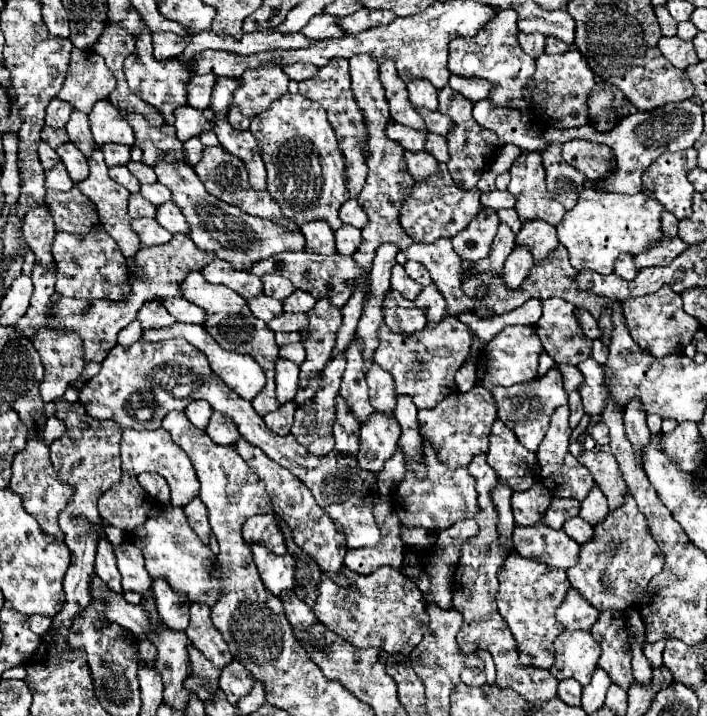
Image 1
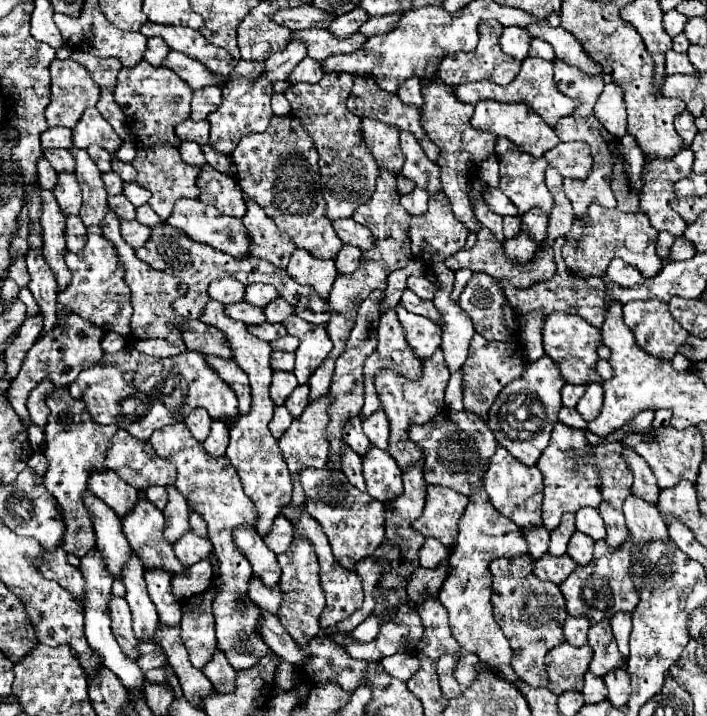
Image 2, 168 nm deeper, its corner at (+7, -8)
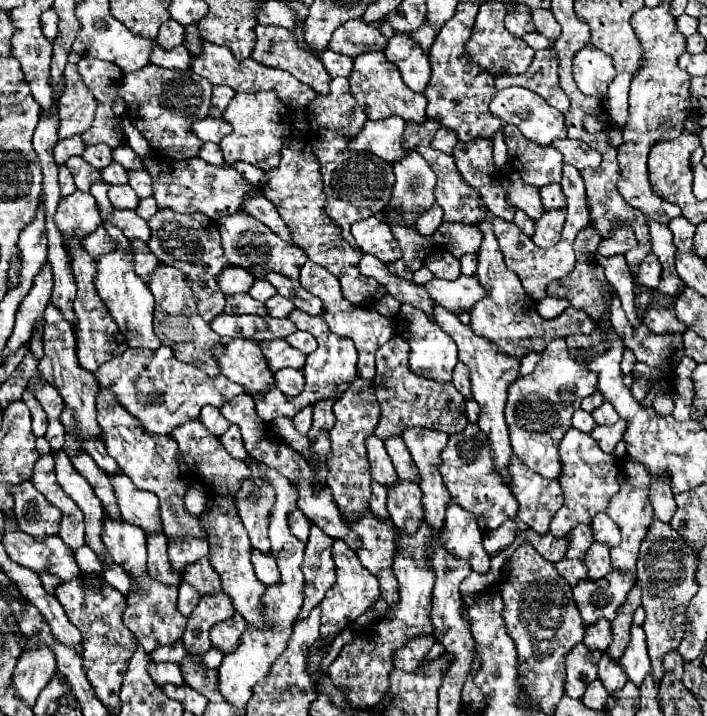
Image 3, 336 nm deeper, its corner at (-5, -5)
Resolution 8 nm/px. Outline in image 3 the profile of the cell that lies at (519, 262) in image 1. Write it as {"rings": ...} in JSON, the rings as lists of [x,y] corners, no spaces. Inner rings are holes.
{"rings":[[[548,210],[548,212],[544,212],[542,218],[536,222],[536,232],[532,236],[532,242],[540,248],[554,246],[560,240],[564,220],[566,220],[566,210]]]}

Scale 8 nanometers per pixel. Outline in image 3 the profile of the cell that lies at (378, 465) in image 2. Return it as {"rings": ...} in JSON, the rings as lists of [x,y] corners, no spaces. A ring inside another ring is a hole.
{"rings":[[[398,482],[398,486],[388,488],[388,512],[398,530],[416,530],[416,522],[424,518],[420,486],[414,482]]]}

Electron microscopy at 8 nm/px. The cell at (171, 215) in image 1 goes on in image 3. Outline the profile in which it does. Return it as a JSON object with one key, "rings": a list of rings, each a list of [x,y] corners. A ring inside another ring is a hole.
{"rings":[[[150,196],[150,198],[144,198],[144,200],[140,200],[140,204],[138,204],[138,208],[136,208],[136,214],[140,214],[140,218],[144,218],[144,220],[148,220],[154,212],[158,210],[158,206],[156,206],[156,200]]]}

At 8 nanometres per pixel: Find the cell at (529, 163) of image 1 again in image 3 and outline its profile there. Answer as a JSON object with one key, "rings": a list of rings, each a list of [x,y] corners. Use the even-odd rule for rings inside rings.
{"rings":[[[504,126],[504,140],[508,146],[508,162],[520,172],[524,182],[532,186],[546,186],[562,178],[562,154],[554,146],[540,146],[526,140],[516,126]]]}

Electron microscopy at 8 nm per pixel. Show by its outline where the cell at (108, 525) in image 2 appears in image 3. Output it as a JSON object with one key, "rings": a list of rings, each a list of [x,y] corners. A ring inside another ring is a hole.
{"rings":[[[86,452],[80,454],[80,458],[72,458],[72,464],[90,482],[96,496],[102,500],[102,506],[104,506],[106,514],[118,520],[120,510],[116,506],[116,496],[112,492],[112,484],[110,484],[108,474],[104,474],[104,470],[100,470],[100,466],[96,466],[96,462],[92,462],[92,458]]]}

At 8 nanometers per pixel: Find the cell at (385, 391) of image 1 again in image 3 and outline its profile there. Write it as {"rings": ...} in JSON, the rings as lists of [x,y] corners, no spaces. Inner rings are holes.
{"rings":[[[394,436],[394,438],[384,440],[384,446],[386,446],[386,452],[390,454],[390,458],[394,462],[398,478],[420,484],[420,476],[416,474],[416,466],[412,462],[412,456],[410,456],[408,448],[404,446],[404,440],[398,438],[398,436]]]}

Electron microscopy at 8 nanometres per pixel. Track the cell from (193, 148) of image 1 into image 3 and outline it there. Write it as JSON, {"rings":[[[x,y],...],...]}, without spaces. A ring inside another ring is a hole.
{"rings":[[[206,142],[206,144],[202,146],[202,150],[200,150],[198,156],[200,156],[204,162],[214,164],[214,166],[224,164],[224,158],[222,158],[222,150],[220,150],[220,146],[218,146],[218,144],[212,144],[212,142]]]}

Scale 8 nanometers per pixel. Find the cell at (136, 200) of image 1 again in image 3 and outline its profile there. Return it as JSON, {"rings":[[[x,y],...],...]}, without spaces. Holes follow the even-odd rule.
{"rings":[[[124,184],[124,186],[110,186],[108,198],[110,198],[112,206],[120,208],[120,210],[126,210],[126,208],[128,210],[136,210],[136,206],[140,202],[136,192],[128,184]]]}

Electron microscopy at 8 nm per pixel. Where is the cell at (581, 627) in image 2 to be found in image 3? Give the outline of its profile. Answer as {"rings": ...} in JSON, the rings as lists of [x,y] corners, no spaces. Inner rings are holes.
{"rings":[[[600,620],[592,626],[586,628],[586,636],[584,636],[584,646],[588,650],[600,650],[604,652],[612,642],[612,628],[608,620]]]}

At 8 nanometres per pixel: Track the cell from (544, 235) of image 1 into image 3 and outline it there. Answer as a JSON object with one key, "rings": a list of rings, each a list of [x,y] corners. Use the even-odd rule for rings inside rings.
{"rings":[[[552,184],[552,186],[544,186],[544,190],[540,190],[542,194],[542,202],[546,210],[556,210],[556,208],[566,208],[566,196],[560,188],[560,184]]]}

